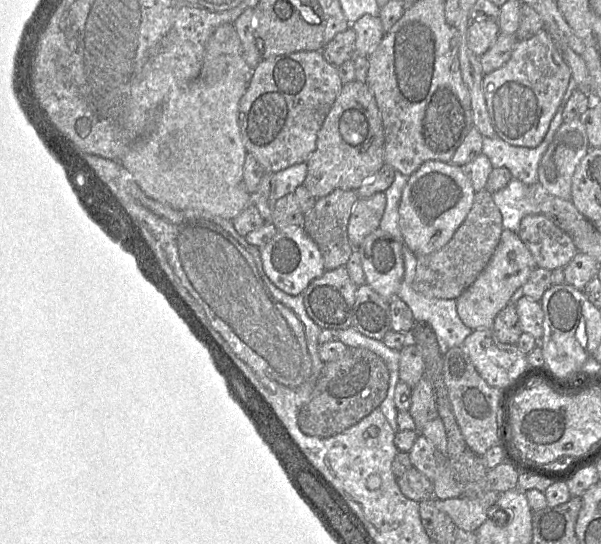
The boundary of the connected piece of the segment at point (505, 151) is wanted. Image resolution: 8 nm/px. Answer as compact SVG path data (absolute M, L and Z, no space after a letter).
M571 76L557 111L550 122L547 133L538 146L534 148L519 147L510 145L499 137L483 137L482 153L487 156L492 167L504 167L508 169L512 178L519 180L525 185L538 183L539 163L552 142L556 131L564 122L562 117L563 110L576 88L576 81Z

